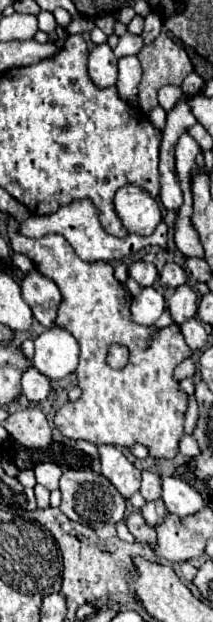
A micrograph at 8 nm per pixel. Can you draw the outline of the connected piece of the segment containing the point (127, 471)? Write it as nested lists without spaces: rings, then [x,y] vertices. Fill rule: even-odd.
[[[97,446],[101,460],[101,474],[119,490],[119,494],[129,500],[141,484],[141,472],[117,450],[115,446]]]

